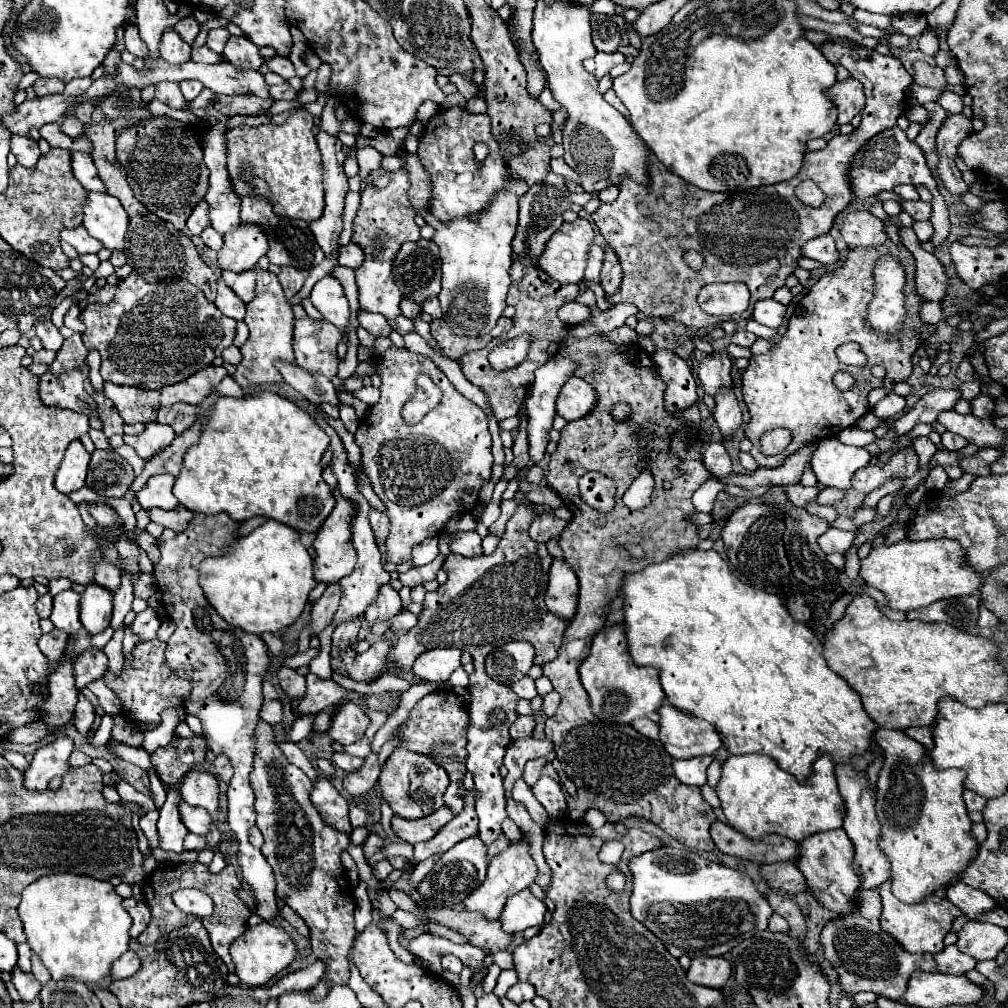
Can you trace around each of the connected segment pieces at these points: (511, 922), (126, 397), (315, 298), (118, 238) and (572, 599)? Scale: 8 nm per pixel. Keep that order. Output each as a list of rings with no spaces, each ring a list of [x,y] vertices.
[[[529,888],[521,890],[505,902],[505,908],[501,912],[503,930],[517,934],[517,932],[527,930],[529,926],[543,924],[545,912],[547,912],[545,904],[541,900],[537,900]]]
[[[105,382],[103,392],[115,404],[115,408],[121,414],[125,424],[137,424],[137,422],[147,424],[147,422],[157,420],[159,392],[119,386],[119,384],[111,384],[111,382]]]
[[[331,274],[321,278],[313,286],[313,292],[309,298],[327,322],[335,324],[341,332],[345,332],[345,326],[349,322],[349,302],[337,278],[333,278]]]
[[[89,192],[83,214],[83,226],[89,230],[93,238],[101,240],[105,248],[109,250],[125,248],[129,216],[117,198],[101,192]]]
[[[555,560],[549,570],[549,586],[545,592],[545,604],[551,614],[569,622],[577,612],[577,594],[579,584],[565,560]]]

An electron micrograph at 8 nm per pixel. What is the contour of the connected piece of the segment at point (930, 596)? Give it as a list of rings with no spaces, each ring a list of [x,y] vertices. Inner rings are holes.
[[[899,540],[891,546],[875,546],[869,556],[861,560],[859,576],[867,586],[881,590],[887,604],[901,612],[925,608],[943,598],[969,596],[983,586],[983,578],[965,564],[963,550],[955,540]]]

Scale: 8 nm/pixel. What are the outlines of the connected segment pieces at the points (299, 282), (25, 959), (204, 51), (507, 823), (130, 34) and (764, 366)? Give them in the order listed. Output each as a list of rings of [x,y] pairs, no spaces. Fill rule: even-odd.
[[[283,266],[283,268],[281,268],[281,272],[279,272],[279,282],[281,282],[283,290],[285,290],[287,300],[293,298],[293,296],[301,290],[301,286],[303,286],[305,280],[307,280],[307,274],[309,274],[307,270],[297,270],[297,268],[291,268],[291,266]]]
[[[25,942],[25,944],[17,945],[18,950],[18,961],[19,968],[23,970],[23,972],[29,972],[31,970],[31,948],[29,948],[29,944]]]
[[[207,46],[193,48],[191,50],[191,60],[193,62],[201,62],[201,64],[217,64],[217,62],[223,62],[223,58],[219,54],[215,54],[213,50],[209,50]]]
[[[505,818],[503,824],[501,824],[501,828],[503,828],[503,832],[507,834],[507,838],[509,838],[511,842],[515,842],[515,840],[521,838],[521,830],[519,830],[519,826],[517,826],[511,818]]]
[[[127,26],[125,28],[125,48],[137,56],[137,58],[145,58],[147,56],[147,44],[143,44],[143,40],[139,38],[139,32],[135,26]]]
[[[887,240],[879,248],[891,252],[889,256],[899,259],[905,270],[906,282],[903,286],[903,294],[907,298],[905,302],[907,313],[903,325],[905,330],[895,336],[888,336],[875,332],[867,322],[867,306],[873,298],[873,288],[875,288],[873,268],[881,252],[877,252],[877,248],[871,250],[851,248],[845,264],[835,272],[821,276],[821,280],[799,302],[781,342],[777,342],[777,346],[771,352],[753,356],[749,360],[749,366],[741,374],[743,400],[751,414],[751,420],[745,426],[745,436],[753,442],[751,456],[755,458],[759,468],[777,468],[793,452],[797,452],[803,444],[807,444],[807,440],[823,436],[833,438],[841,430],[853,426],[861,416],[869,412],[867,394],[883,384],[881,378],[875,378],[871,374],[871,368],[883,366],[889,380],[903,382],[911,374],[911,356],[915,354],[919,344],[933,334],[935,326],[923,324],[919,320],[919,306],[923,304],[923,298],[915,292],[915,258],[902,242],[896,245]],[[847,342],[857,342],[861,346],[861,350],[869,358],[867,366],[863,368],[845,366],[843,362],[837,360],[835,356],[837,346]],[[839,370],[847,370],[857,378],[857,386],[853,390],[839,392],[833,386],[831,382],[833,374]],[[771,428],[789,428],[791,432],[795,432],[795,436],[791,446],[787,446],[783,454],[767,458],[759,452],[759,438],[763,432]]]

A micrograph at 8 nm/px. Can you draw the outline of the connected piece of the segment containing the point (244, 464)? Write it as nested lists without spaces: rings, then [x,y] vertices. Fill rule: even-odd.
[[[271,392],[247,398],[221,396],[215,402],[215,412],[209,416],[203,428],[199,444],[191,446],[183,458],[181,474],[175,480],[173,494],[179,504],[191,512],[227,512],[237,522],[249,520],[253,516],[265,516],[269,520],[277,520],[289,528],[295,528],[297,532],[317,534],[335,506],[331,488],[321,476],[321,456],[327,446],[329,436],[319,428],[319,424],[297,404],[283,400],[281,396],[275,396]]]

